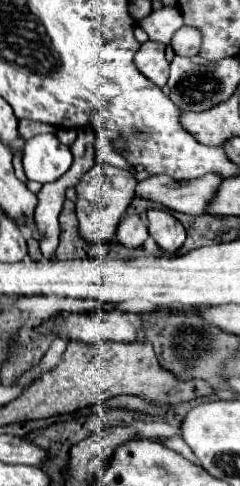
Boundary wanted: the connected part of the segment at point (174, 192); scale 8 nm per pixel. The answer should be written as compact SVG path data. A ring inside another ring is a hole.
M206 173L204 177L198 177L194 181L174 181L166 175L152 175L138 183L136 195L158 201L174 211L200 215L208 211L208 205L216 195L222 179L224 177L218 173Z

